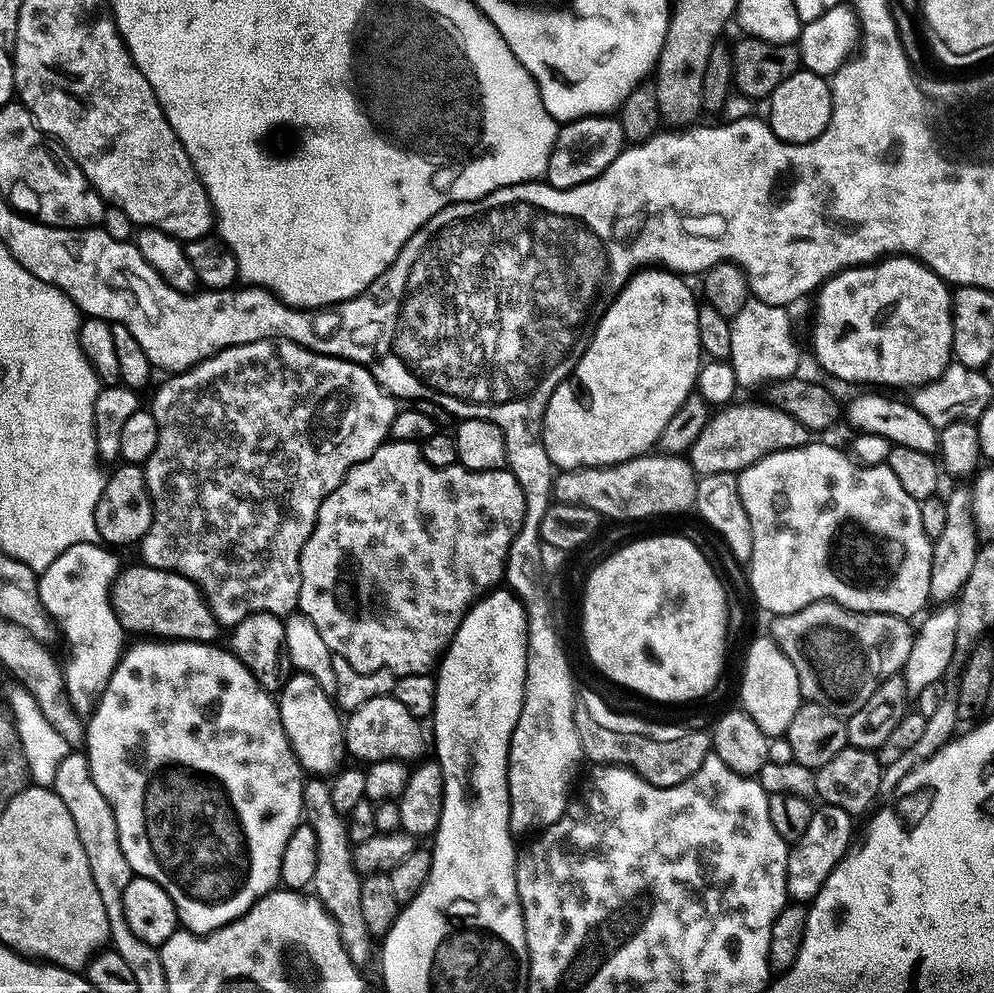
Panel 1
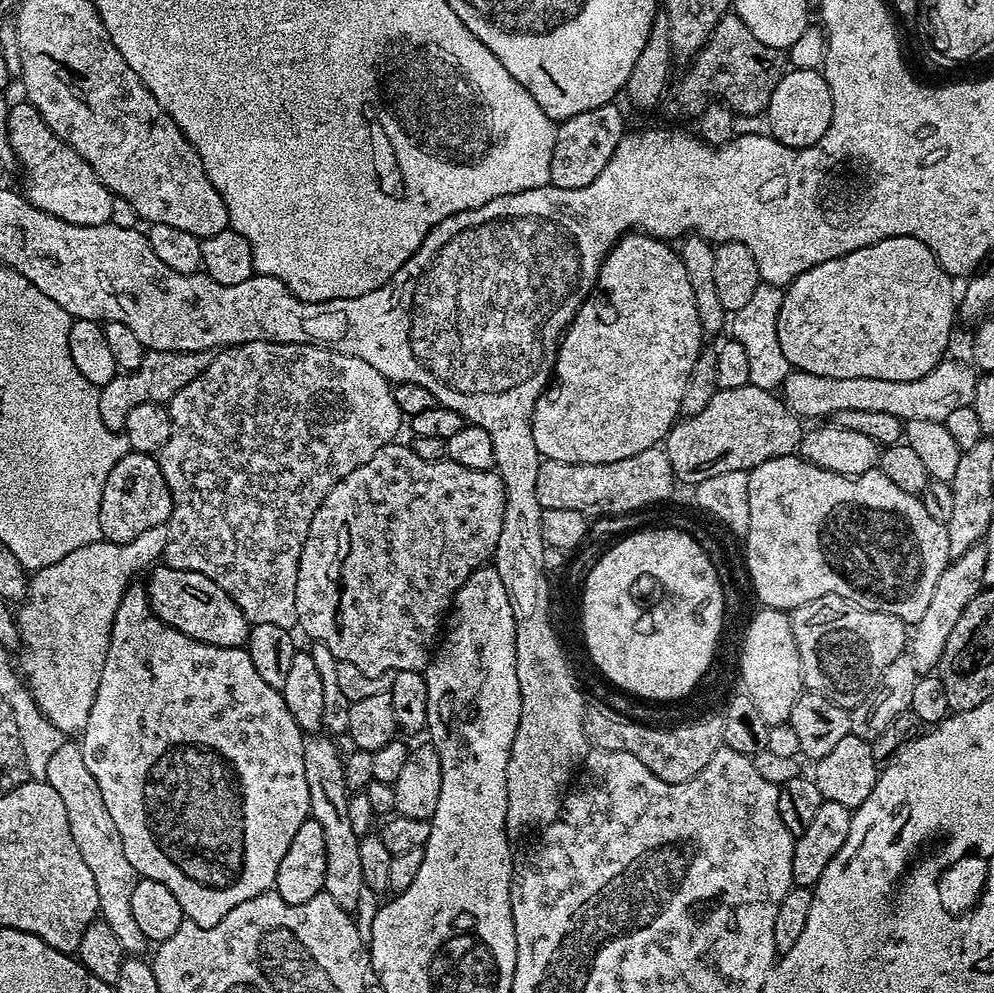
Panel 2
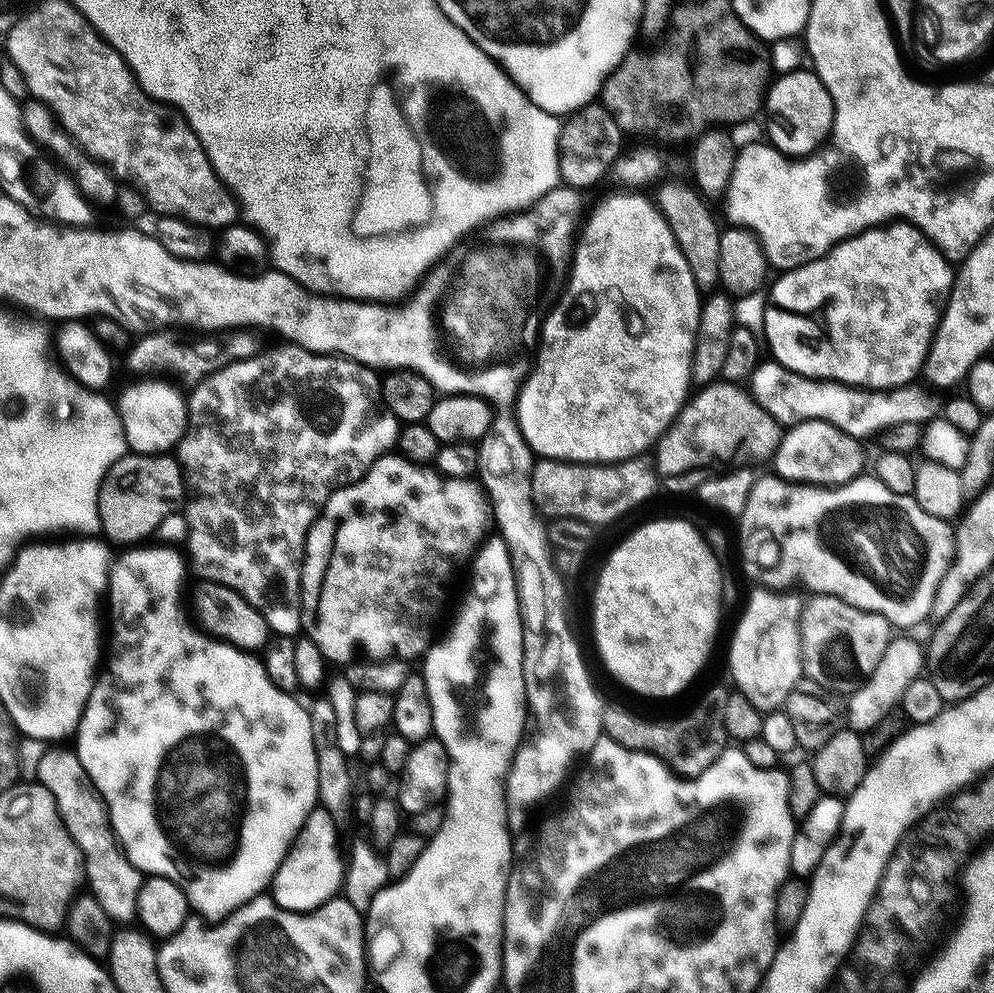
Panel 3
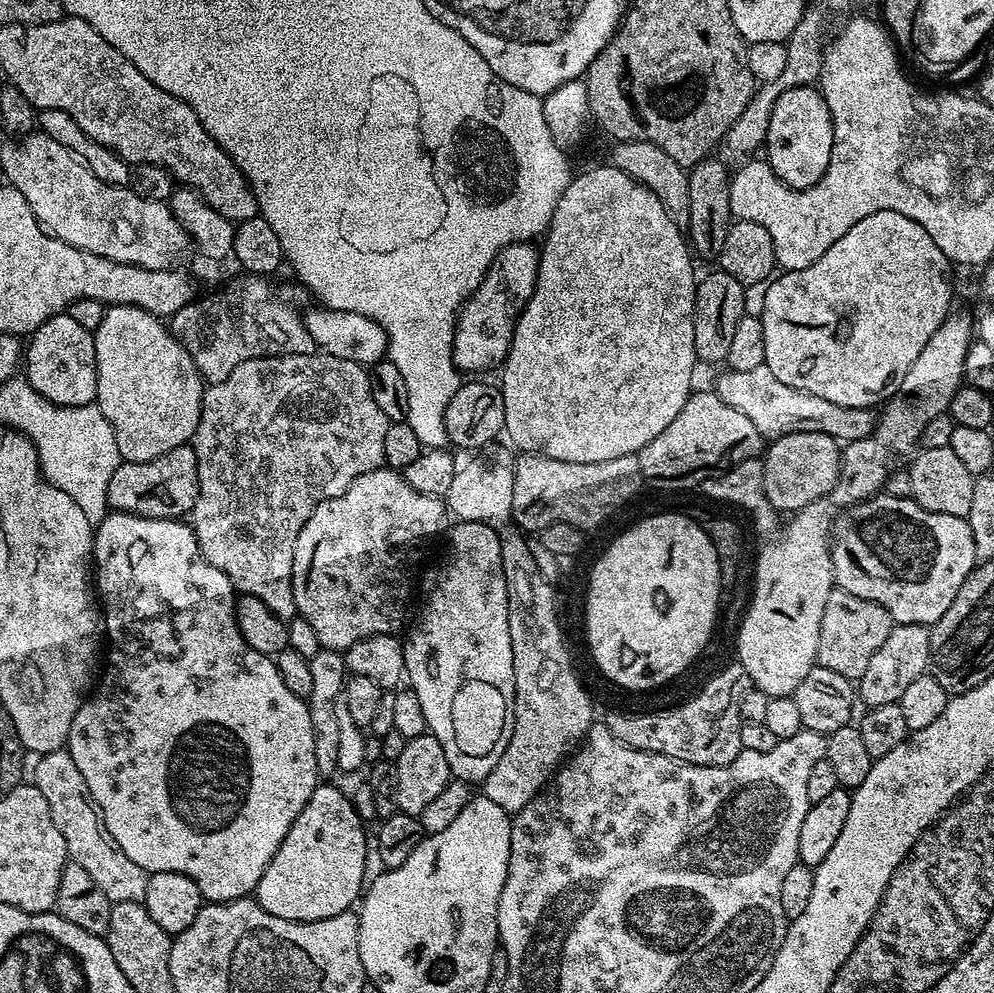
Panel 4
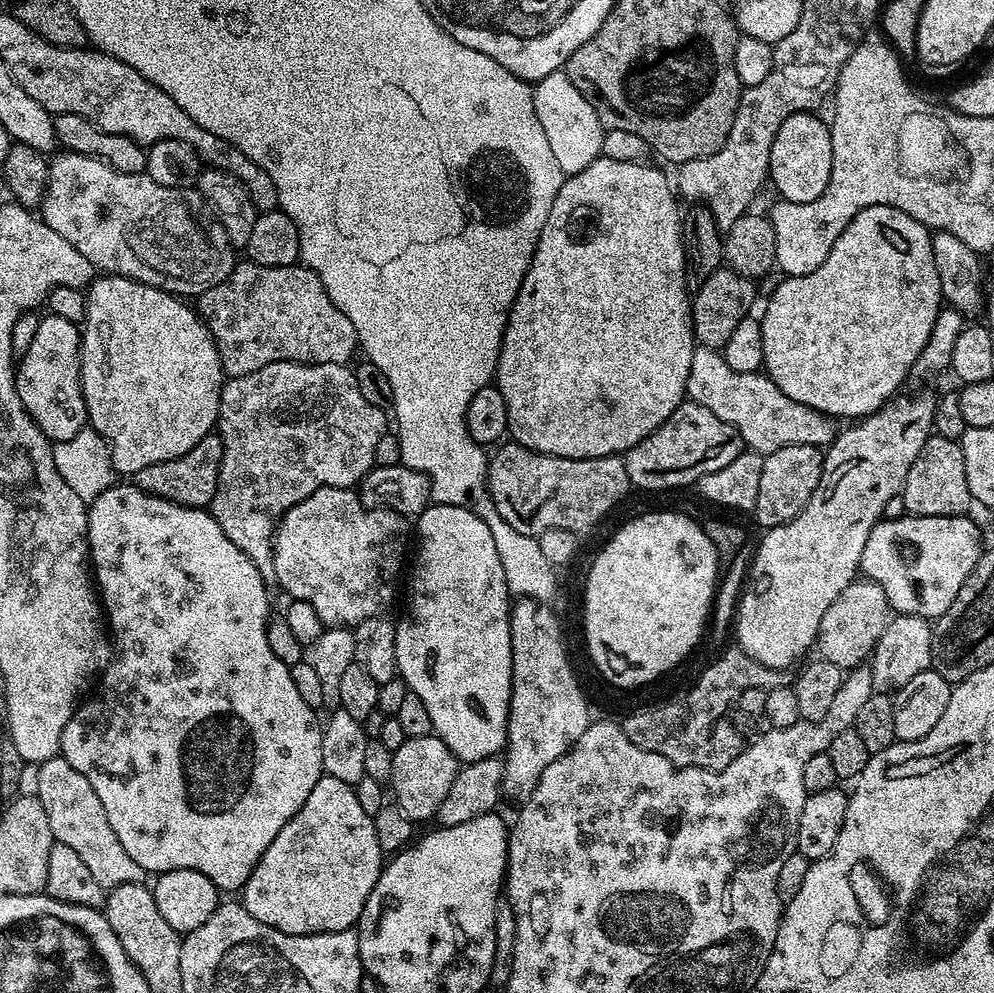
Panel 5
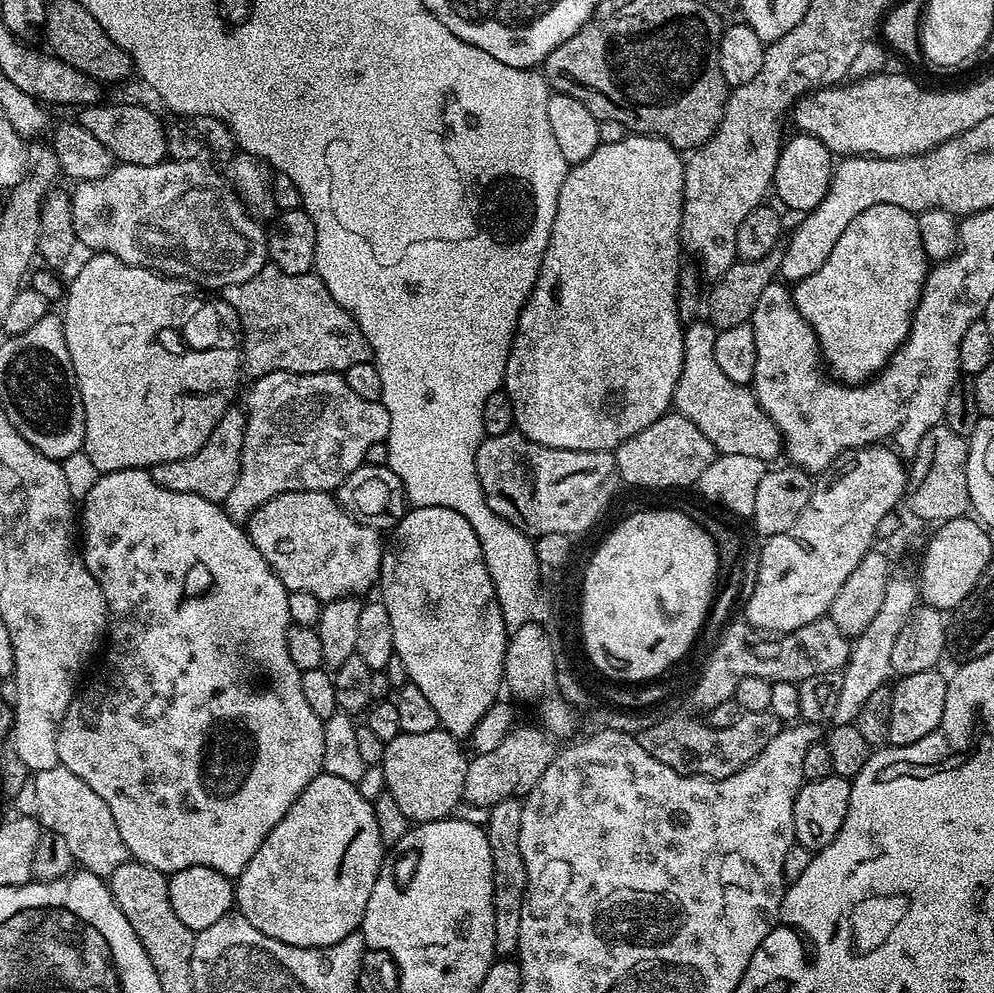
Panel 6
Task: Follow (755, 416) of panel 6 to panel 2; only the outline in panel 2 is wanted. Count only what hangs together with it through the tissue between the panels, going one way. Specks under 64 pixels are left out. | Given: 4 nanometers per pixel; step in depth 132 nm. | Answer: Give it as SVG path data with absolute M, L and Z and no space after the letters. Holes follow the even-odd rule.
M945 358L941 360L930 374L910 382L886 382L886 378L830 378L799 370L792 370L782 385L782 399L791 412L801 418L807 416L824 416L831 418L836 412L877 412L883 410L885 414L894 414L905 422L910 420L939 420L943 422L950 413L961 406L972 406L976 393L978 372L971 363L963 364L960 360Z

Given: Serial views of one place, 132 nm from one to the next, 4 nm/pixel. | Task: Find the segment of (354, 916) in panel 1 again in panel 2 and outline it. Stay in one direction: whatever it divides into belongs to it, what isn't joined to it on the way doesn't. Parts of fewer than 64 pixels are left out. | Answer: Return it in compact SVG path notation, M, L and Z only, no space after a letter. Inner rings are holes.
M312 734L304 741L304 765L306 766L306 786L310 790L311 819L322 826L322 838L326 842L326 878L324 891L338 906L355 913L360 904L360 895L365 895L362 878L362 862L358 859L361 837L354 834L350 817L346 811L350 790L344 777L342 752L336 749L333 737L328 734Z

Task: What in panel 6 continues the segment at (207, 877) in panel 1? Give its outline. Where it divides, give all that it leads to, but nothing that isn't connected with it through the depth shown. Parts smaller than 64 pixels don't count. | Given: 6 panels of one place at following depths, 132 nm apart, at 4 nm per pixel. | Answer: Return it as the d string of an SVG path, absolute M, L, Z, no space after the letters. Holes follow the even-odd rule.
M143 468L105 472L97 478L93 485L87 486L85 492L84 504L82 500L82 507L78 512L78 520L82 525L82 544L84 540L82 555L90 574L94 574L94 578L102 586L102 594L106 598L106 606L108 607L107 644L106 651L103 653L103 656L105 655L104 669L101 670L100 677L89 688L81 687L77 691L76 695L72 697L72 705L68 707L62 718L62 726L58 730L58 746L56 747L60 759L59 767L78 774L78 778L82 778L82 782L86 782L86 786L90 786L90 790L94 790L94 794L98 794L98 798L102 798L106 802L106 806L110 806L110 814L114 814L114 822L118 825L118 834L122 834L122 842L126 842L126 850L131 859L165 874L186 870L190 866L210 866L210 870L218 870L223 876L238 877L242 874L242 870L246 870L246 862L250 862L250 858L254 858L254 854L258 854L258 846L262 846L262 842L266 842L270 830L274 830L274 826L278 826L278 822L282 822L282 818L286 818L286 810L290 810L290 806L294 806L294 802L302 794L302 790L306 790L306 786L310 786L310 782L320 775L324 767L322 762L324 721L318 718L318 714L314 714L314 710L310 710L306 698L302 695L300 671L298 666L294 666L294 662L290 662L290 654L286 650L286 634L289 624L292 623L290 606L288 605L289 591L272 573L272 567L268 565L266 558L262 558L262 554L258 554L258 546L254 546L247 531L237 521L231 520L220 504L210 502L206 498L198 498L198 494L178 494L174 490L162 490L162 486L158 486L152 481L151 471Z

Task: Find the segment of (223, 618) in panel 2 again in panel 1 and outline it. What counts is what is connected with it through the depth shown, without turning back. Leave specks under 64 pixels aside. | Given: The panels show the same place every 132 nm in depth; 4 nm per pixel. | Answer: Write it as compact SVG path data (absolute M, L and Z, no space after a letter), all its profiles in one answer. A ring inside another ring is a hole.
M137 562L121 567L116 581L112 583L112 609L125 633L145 632L148 638L191 640L197 644L211 644L222 632L210 606L190 578L177 572L152 568Z

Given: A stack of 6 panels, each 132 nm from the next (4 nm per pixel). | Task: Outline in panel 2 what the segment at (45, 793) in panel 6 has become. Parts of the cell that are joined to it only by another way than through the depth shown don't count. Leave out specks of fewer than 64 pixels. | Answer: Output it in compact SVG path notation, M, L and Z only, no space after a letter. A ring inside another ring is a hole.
M65 742L62 746L58 746L58 751L46 762L46 783L54 786L54 790L58 790L58 794L62 797L62 803L66 806L66 818L70 818L70 834L74 834L74 843L78 845L78 850L82 850L82 858L94 877L94 887L98 890L99 919L104 920L106 926L110 926L110 931L118 938L118 942L122 942L125 954L143 957L147 948L149 951L150 941L146 938L146 934L142 934L142 929L138 927L130 907L130 897L134 894L138 877L134 866L130 866L130 861L126 859L126 850L122 850L122 834L118 834L118 825L115 824L114 818L110 818L110 810L106 810L102 790L98 790L94 774L90 774L90 770L86 767L86 758L82 758L79 743Z

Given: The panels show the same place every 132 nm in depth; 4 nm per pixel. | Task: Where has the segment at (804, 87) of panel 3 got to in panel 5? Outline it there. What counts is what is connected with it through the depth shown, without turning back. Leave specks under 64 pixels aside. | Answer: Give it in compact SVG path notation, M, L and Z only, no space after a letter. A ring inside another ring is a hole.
M815 111L790 114L778 134L774 137L774 146L770 146L770 166L768 180L776 187L776 196L782 200L814 202L824 193L830 182L832 169L832 129L816 117Z

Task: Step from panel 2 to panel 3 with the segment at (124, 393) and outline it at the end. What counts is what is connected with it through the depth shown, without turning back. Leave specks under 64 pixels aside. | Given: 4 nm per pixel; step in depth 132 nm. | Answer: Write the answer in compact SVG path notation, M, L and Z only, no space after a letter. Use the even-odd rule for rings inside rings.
M175 327L149 330L137 339L140 341L136 345L133 343L127 349L128 364L136 374L174 372L188 386L195 386L210 374L222 370L222 366L245 360L261 351L262 344L256 336L259 335L252 330L224 330L219 334L197 334L192 330L177 330Z

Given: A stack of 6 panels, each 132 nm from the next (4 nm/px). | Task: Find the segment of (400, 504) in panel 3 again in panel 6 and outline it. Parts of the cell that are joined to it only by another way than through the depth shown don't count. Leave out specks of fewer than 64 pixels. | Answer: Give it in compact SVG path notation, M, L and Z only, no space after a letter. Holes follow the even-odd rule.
M327 492L278 494L247 520L246 531L284 588L306 590L322 602L373 591L384 566L386 544L380 541L381 533L359 524Z

